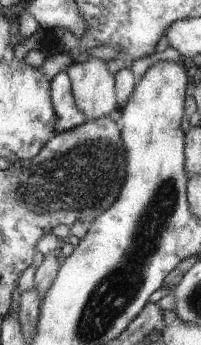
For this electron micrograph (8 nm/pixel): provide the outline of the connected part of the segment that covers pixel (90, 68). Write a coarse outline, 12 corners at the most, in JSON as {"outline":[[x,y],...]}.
{"outline":[[94,57],[72,64],[76,106],[88,121],[119,107],[116,77]]}

